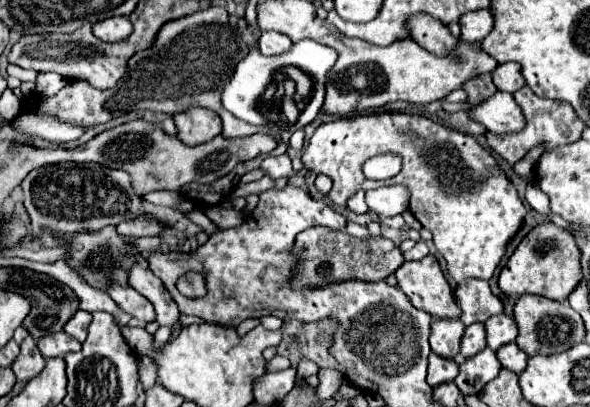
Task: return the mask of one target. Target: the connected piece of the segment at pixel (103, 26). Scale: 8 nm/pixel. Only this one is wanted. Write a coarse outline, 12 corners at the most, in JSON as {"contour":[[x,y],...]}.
{"contour":[[111,17],[93,25],[105,43],[125,41],[133,31],[129,17]]}

